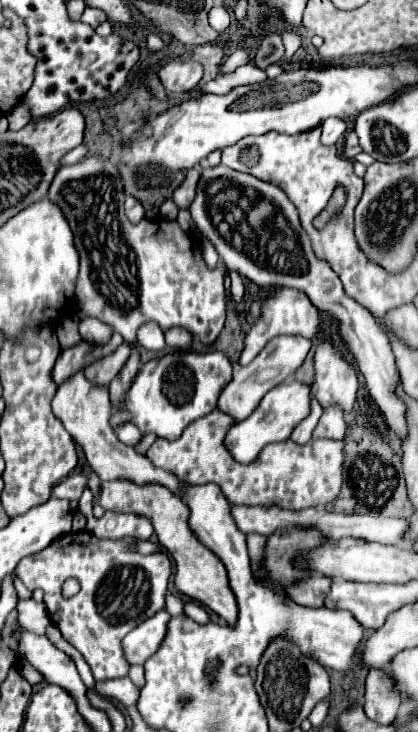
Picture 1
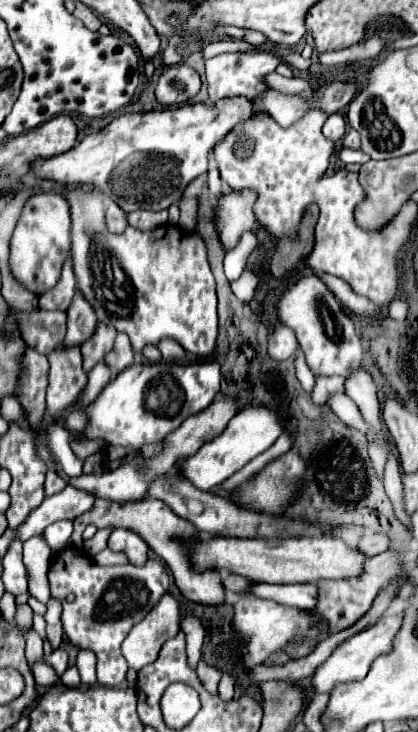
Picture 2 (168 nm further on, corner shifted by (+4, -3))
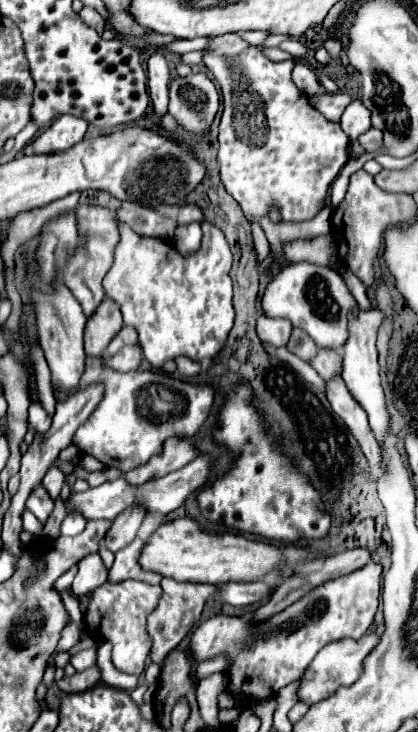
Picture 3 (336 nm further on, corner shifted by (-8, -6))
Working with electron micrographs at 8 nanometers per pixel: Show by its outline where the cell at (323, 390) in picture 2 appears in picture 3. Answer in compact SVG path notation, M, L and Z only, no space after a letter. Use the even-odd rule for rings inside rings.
M318 349L316 359L310 363L322 379L330 381L336 375L342 375L342 353L340 351L330 351L330 349Z

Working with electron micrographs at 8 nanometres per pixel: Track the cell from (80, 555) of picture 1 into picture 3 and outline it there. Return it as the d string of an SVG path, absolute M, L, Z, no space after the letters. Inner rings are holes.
M126 579L120 583L106 581L102 587L94 589L90 595L90 603L84 613L86 631L98 641L112 643L112 663L118 671L130 675L142 675L146 669L146 655L150 649L150 641L146 635L146 617L156 609L162 597L160 585L148 585L136 579Z

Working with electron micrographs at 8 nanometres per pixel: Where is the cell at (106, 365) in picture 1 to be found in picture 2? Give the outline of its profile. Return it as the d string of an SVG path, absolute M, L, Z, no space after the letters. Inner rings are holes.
M104 322L96 324L96 334L92 334L92 338L88 338L84 346L80 346L86 372L90 372L96 362L104 360L104 354L114 346L114 338L116 330L112 330L112 326L104 326Z

